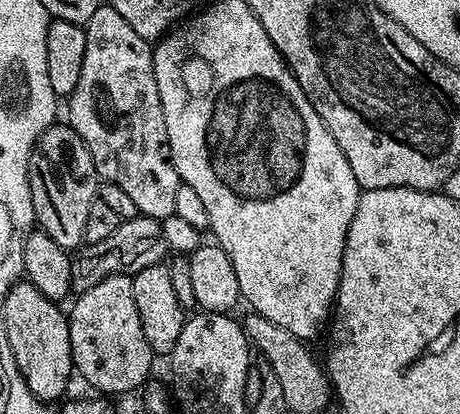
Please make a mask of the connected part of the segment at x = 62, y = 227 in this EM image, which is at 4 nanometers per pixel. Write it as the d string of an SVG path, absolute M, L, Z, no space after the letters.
M67 123L52 124L36 141L32 163L28 165L28 181L36 224L50 234L58 246L65 250L79 249L84 244L90 206L98 198L98 177L86 142L82 142L82 138Z

